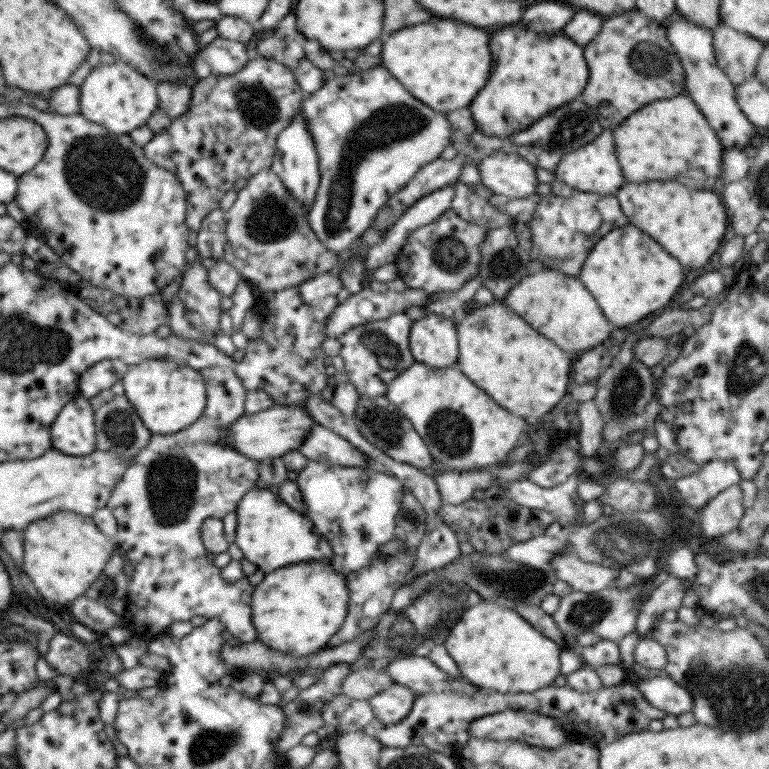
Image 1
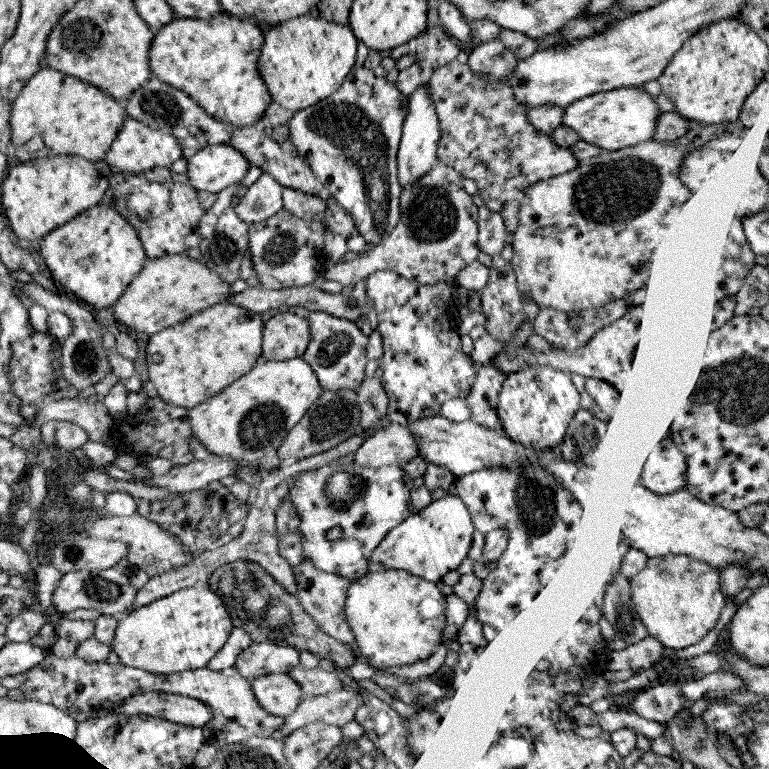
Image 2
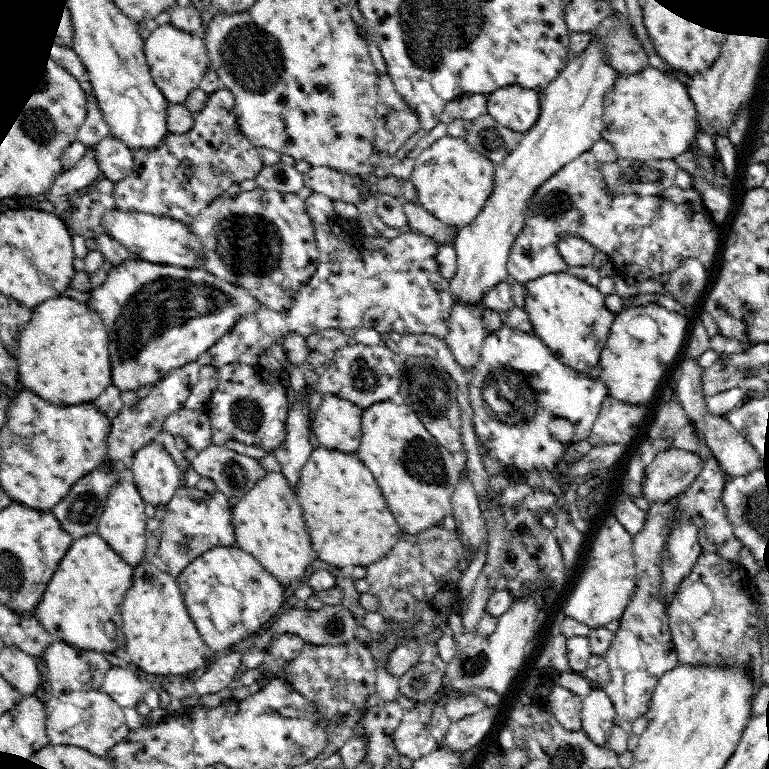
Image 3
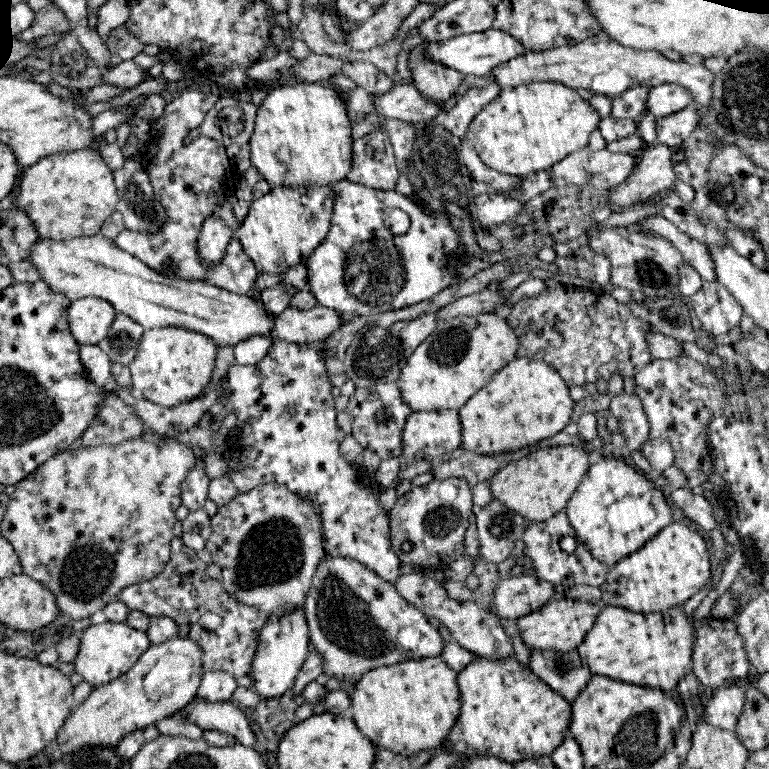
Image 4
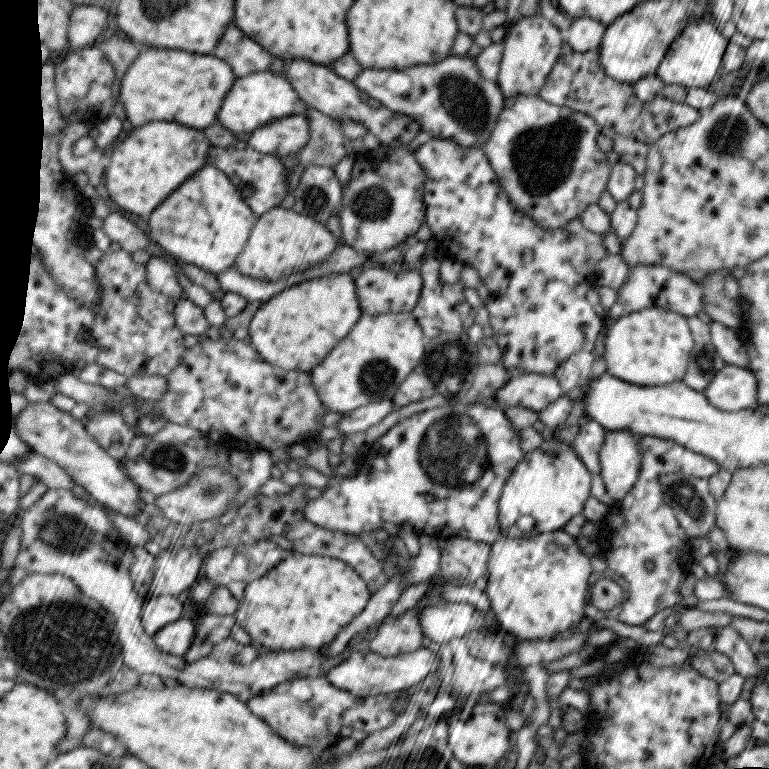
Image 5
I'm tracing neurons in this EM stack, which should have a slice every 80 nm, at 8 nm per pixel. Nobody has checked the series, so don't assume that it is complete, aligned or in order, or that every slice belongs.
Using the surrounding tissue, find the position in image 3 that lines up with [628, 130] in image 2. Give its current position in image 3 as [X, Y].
[189, 48]

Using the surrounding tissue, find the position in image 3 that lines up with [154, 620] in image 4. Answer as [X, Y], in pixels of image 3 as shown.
[196, 118]

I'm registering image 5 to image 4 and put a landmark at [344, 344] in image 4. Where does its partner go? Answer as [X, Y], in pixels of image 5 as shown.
[481, 376]

